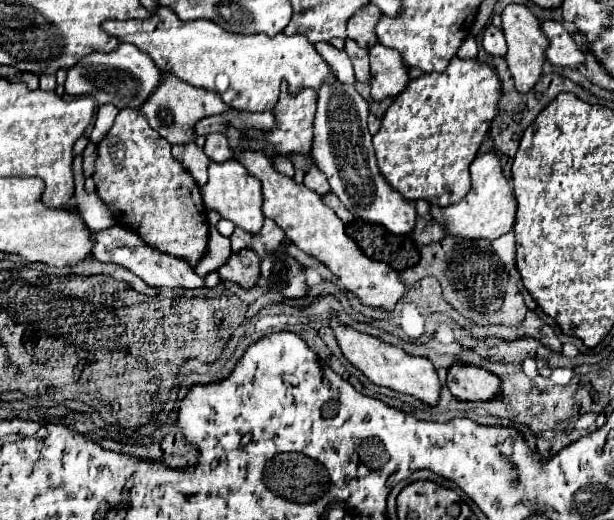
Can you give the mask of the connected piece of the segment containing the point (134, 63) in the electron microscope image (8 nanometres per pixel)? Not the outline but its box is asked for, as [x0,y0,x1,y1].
[65,44,163,110]

